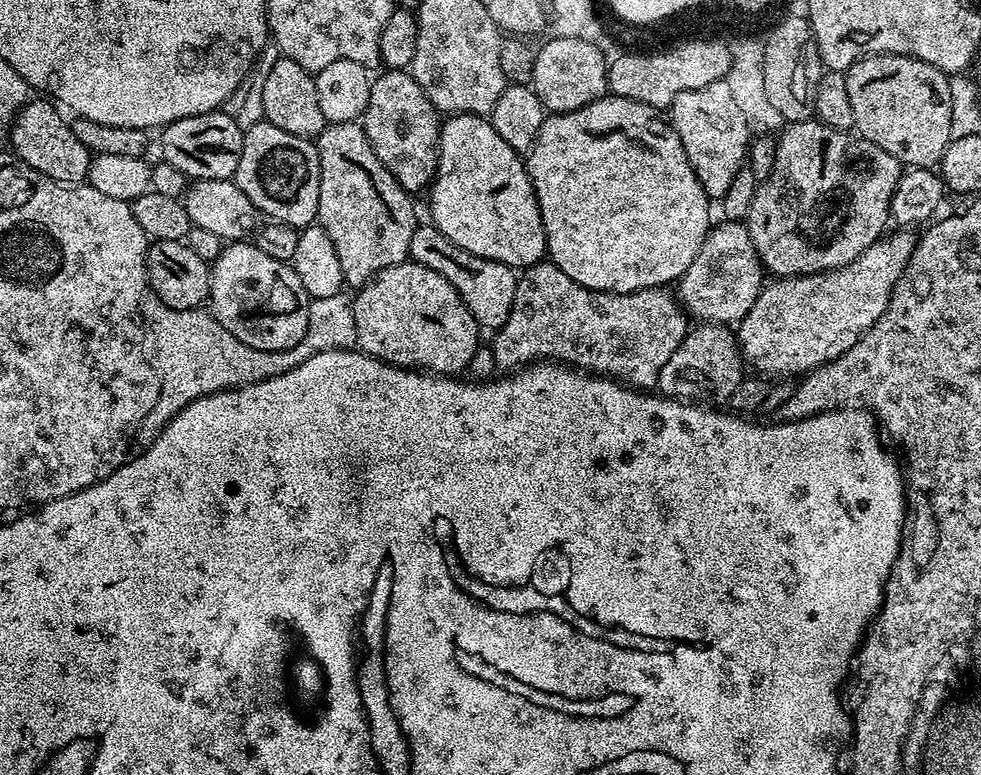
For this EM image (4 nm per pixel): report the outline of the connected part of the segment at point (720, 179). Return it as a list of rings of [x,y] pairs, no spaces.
[[[726,80],[678,94],[670,109],[670,123],[678,138],[682,138],[686,158],[690,158],[690,166],[698,182],[702,182],[706,195],[710,198],[724,197],[739,168],[746,164],[750,144],[749,117],[730,92]]]

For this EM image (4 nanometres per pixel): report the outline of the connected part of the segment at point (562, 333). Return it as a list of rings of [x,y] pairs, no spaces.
[[[541,262],[533,264],[532,267],[523,269],[523,271],[519,273],[516,282],[514,302],[510,306],[510,314],[506,318],[504,325],[495,329],[493,335],[496,337],[492,340],[492,356],[496,359],[497,366],[504,368],[500,370],[515,370],[517,368],[523,368],[533,362],[548,362],[553,360],[605,377],[609,380],[618,380],[620,383],[627,384],[637,390],[655,389],[660,378],[662,366],[666,366],[670,354],[674,354],[674,350],[678,350],[678,346],[684,341],[684,337],[687,336],[690,331],[690,317],[688,313],[684,311],[679,299],[677,299],[673,293],[671,296],[668,291],[669,289],[667,287],[663,287],[643,288],[637,292],[599,292],[598,290],[590,290],[586,286],[574,282],[574,278],[570,278],[570,274],[562,274],[562,270],[554,263]]]

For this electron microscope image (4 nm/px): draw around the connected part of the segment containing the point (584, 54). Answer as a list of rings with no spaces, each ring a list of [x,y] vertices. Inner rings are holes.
[[[553,35],[536,48],[534,74],[530,87],[536,91],[545,113],[573,112],[590,102],[609,95],[608,65],[598,45],[572,38]]]

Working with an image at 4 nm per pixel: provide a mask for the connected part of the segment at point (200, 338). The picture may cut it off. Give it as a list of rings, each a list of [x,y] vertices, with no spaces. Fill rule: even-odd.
[[[343,291],[330,294],[330,298],[312,300],[308,306],[308,325],[306,334],[298,342],[298,346],[287,348],[281,352],[270,350],[254,350],[224,329],[213,318],[211,311],[199,307],[174,310],[166,306],[153,294],[143,299],[143,316],[148,319],[149,331],[152,332],[153,363],[163,375],[161,396],[150,414],[142,418],[139,439],[151,442],[173,418],[190,402],[202,398],[206,394],[221,392],[227,388],[241,388],[243,384],[262,382],[266,378],[274,378],[318,354],[322,350],[335,348],[351,348],[356,344],[354,330],[354,310],[352,296]]]

